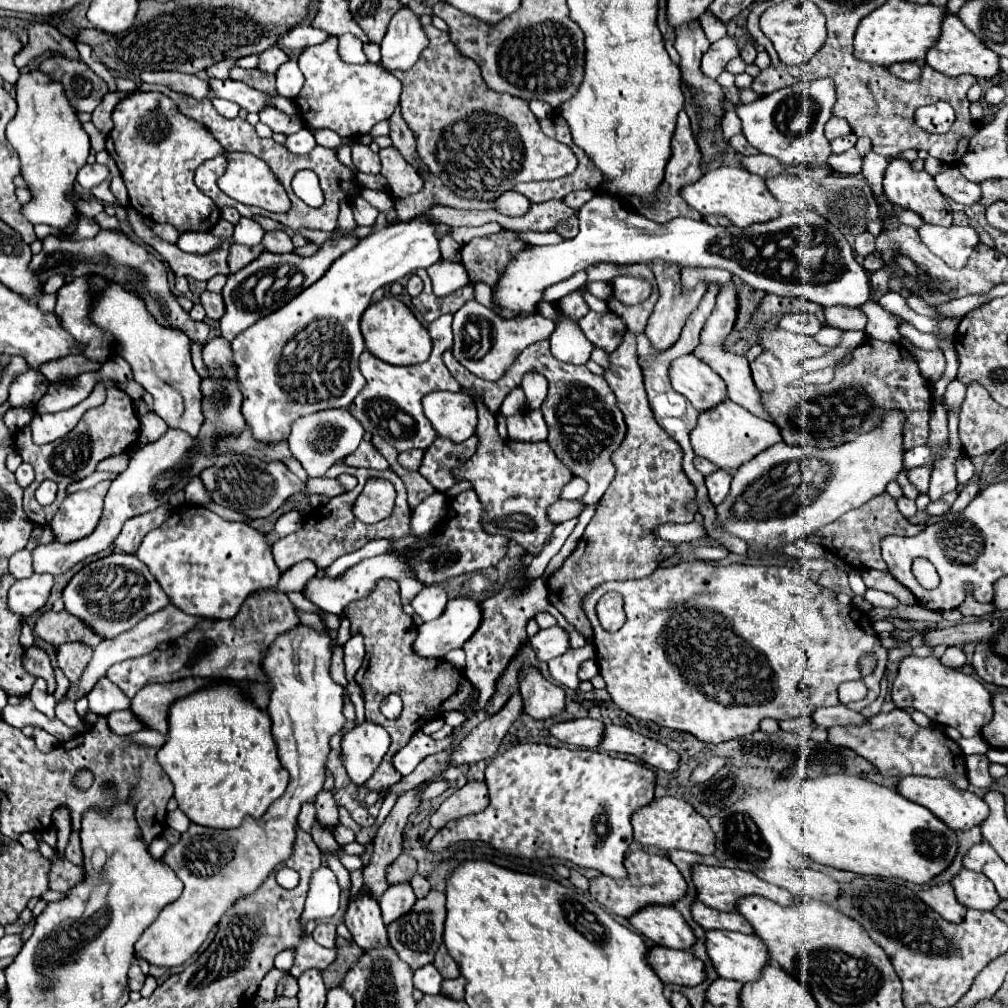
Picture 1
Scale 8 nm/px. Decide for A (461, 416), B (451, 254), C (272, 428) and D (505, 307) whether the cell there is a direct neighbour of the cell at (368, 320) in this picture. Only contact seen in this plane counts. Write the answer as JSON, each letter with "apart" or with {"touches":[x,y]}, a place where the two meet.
{"A":"apart","B":"apart","C":{"touches":[360,327]},"D":"apart"}

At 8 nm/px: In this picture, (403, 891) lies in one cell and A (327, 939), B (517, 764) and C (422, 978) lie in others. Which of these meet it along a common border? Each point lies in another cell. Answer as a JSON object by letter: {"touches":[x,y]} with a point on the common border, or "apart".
{"A":"apart","B":"apart","C":"apart"}

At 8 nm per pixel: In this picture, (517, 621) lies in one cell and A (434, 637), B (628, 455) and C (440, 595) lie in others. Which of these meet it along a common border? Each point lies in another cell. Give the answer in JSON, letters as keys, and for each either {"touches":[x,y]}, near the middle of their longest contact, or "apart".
{"A":{"touches":[478,624]},"B":{"touches":[563,615]},"C":"apart"}

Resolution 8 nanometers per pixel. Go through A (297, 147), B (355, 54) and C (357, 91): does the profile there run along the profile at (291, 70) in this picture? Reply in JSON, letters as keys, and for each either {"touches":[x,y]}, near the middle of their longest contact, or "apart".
{"A":"apart","B":"apart","C":{"touches":[303,76]}}

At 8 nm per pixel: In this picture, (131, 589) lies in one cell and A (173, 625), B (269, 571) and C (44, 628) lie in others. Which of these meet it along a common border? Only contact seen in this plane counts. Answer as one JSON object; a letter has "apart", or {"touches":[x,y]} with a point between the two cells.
{"A":{"touches":[137,623]},"B":{"touches":[154,577]},"C":{"touches":[85,622]}}

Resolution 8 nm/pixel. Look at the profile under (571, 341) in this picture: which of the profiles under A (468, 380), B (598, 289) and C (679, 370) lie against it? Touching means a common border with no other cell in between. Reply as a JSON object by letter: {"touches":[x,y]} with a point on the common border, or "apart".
{"A":{"touches":[562,360]},"B":"apart","C":"apart"}

